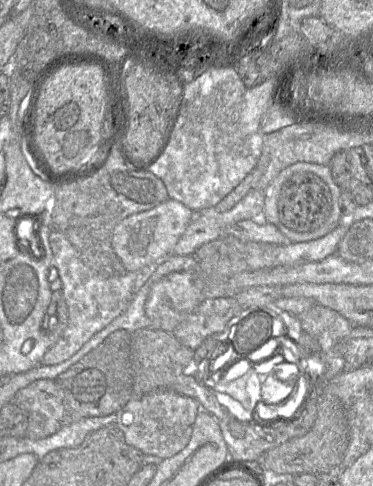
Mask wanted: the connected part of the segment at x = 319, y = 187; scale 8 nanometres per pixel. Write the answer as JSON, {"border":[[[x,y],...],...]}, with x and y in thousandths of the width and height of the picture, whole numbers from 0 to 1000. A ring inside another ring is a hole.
{"border":[[[796,333],[791,337],[783,337],[767,346],[761,346],[724,377],[721,381],[708,389],[708,430],[705,430],[705,440],[710,444],[710,449],[716,451],[718,459],[727,459],[737,465],[743,465],[743,469],[783,498],[783,500],[799,500],[799,498],[823,498],[823,496],[836,496],[836,494],[847,494],[853,490],[861,490],[866,486],[871,486],[874,481],[885,479],[887,475],[893,475],[898,469],[903,469],[912,461],[917,461],[922,455],[933,455],[933,453],[920,453],[917,451],[917,442],[914,442],[914,434],[912,434],[912,424],[909,424],[909,405],[914,401],[914,387],[898,377],[898,372],[893,370],[890,364],[890,352],[885,348],[882,340],[861,340],[861,337],[850,337],[850,335],[826,335],[826,333]]]}

